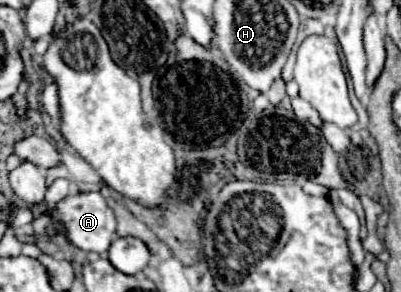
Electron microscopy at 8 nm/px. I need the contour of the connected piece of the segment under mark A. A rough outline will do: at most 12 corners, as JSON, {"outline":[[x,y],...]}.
{"outline":[[80,192],[54,216],[66,238],[106,254],[116,220],[100,192]]}

